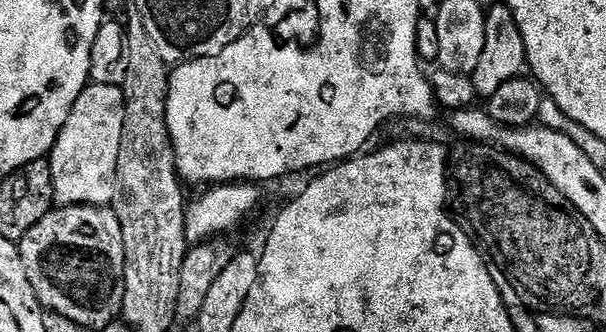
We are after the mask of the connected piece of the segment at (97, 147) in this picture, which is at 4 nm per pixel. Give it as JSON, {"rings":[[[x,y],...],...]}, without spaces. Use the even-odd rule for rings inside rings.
{"rings":[[[90,82],[67,114],[67,122],[48,157],[57,206],[101,204],[117,191],[119,150],[123,146],[125,90],[115,84]]]}

